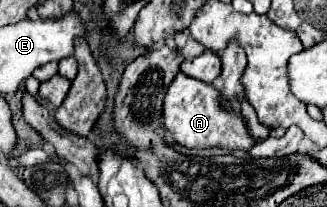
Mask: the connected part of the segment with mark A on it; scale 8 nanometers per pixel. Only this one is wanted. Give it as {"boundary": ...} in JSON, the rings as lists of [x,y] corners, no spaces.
{"boundary":[[[182,72],[174,78],[164,98],[164,126],[174,134],[178,144],[188,148],[226,146],[250,150],[256,144],[256,140],[248,134],[242,116],[236,112],[226,112],[220,106],[220,92],[214,86],[194,80]]]}

